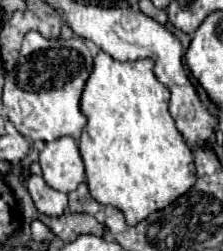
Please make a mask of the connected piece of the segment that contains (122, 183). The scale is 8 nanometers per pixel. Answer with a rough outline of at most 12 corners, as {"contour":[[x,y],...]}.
{"contour":[[103,51],[81,97],[91,197],[127,225],[195,185],[151,59]]}

